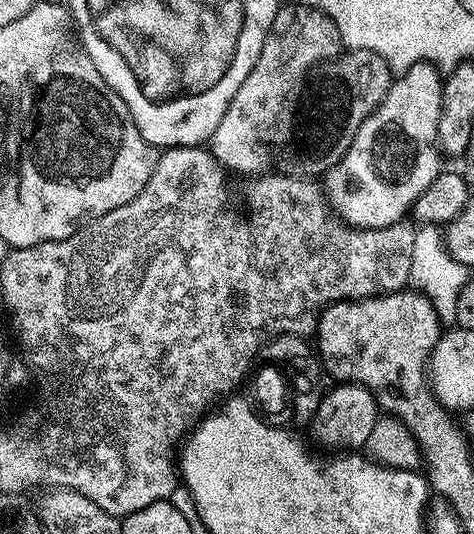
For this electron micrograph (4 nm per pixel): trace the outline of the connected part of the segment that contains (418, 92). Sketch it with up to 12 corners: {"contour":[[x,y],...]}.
{"contour":[[427,61],[325,175],[340,221],[404,220],[437,179],[444,78]]}

